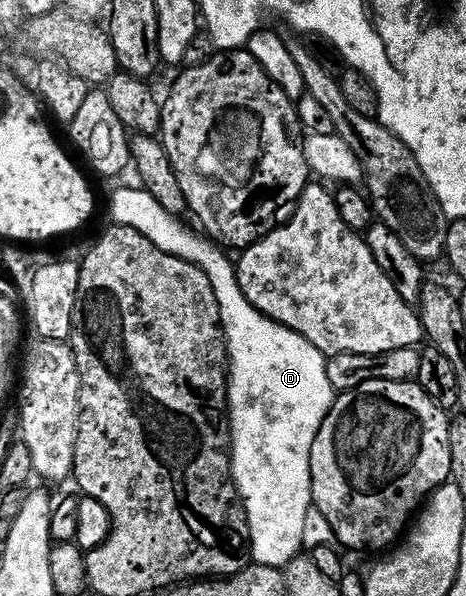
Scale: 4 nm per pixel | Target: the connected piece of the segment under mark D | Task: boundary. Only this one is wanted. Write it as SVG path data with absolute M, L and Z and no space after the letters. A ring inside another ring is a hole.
M124 185L121 189L116 189L112 193L112 198L108 201L108 209L112 212L111 220L117 225L125 225L126 227L134 227L134 231L138 231L142 235L146 235L146 239L150 239L150 243L154 243L154 247L158 247L163 253L169 253L175 257L186 259L190 263L194 263L203 273L210 279L210 287L214 287L214 299L218 299L218 311L220 312L220 326L224 328L224 343L228 346L228 408L226 416L228 419L228 431L230 434L230 460L232 462L232 481L236 484L236 490L240 493L240 500L244 502L244 510L246 511L246 519L250 527L250 547L252 548L252 561L257 565L269 565L275 569L288 564L293 557L301 552L300 544L304 541L304 524L308 521L308 509L313 508L312 492L310 491L310 451L307 445L314 443L318 435L318 427L322 423L322 419L326 415L326 411L330 411L332 406L332 398L334 391L330 387L330 379L326 379L326 357L325 354L318 351L318 347L314 347L314 343L310 343L302 335L298 335L298 331L294 331L290 327L286 327L282 323L278 323L274 319L270 319L265 313L259 313L252 306L250 299L246 299L246 295L242 293L238 287L238 279L236 278L236 266L233 258L221 246L214 241L199 235L184 227L183 220L179 216L174 216L168 211L163 210L158 205L158 201L153 195L147 192L143 187L135 189L132 185Z

